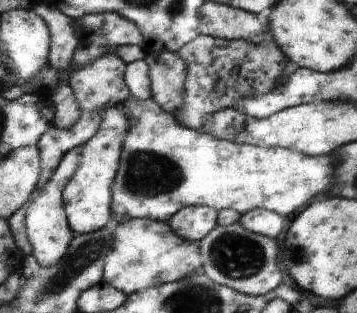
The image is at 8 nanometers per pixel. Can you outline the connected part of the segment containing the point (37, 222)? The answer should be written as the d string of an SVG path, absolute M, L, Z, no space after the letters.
M84 146L74 148L67 154L59 165L59 170L51 178L51 184L39 192L39 196L33 200L27 212L27 232L35 246L34 256L43 267L52 267L61 264L70 251L71 243L74 242L76 234L71 226L70 217L66 209L66 188L71 179L78 174L82 167Z

